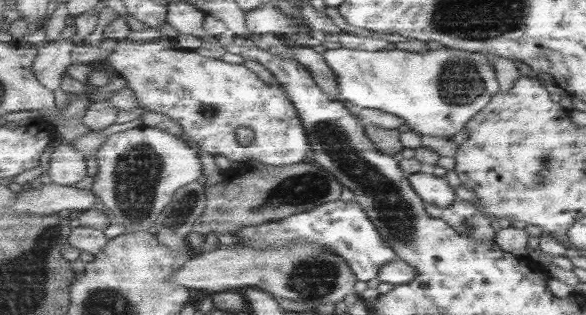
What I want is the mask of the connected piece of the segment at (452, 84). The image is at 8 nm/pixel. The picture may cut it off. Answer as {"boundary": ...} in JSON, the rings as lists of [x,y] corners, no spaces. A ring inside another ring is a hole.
{"boundary":[[[341,47],[326,50],[323,57],[336,74],[342,100],[351,101],[354,106],[362,109],[380,109],[393,113],[405,119],[406,125],[420,135],[450,138],[460,133],[470,120],[486,109],[501,90],[493,63],[496,57],[488,57],[484,53],[468,53],[448,47],[429,47],[421,53],[410,53],[392,47],[376,52]]]}

